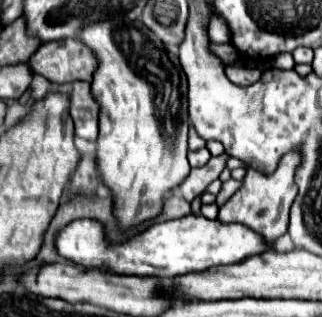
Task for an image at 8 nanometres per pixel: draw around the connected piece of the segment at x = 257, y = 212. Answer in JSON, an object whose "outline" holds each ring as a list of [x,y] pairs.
{"outline":[[[290,152],[280,160],[274,174],[264,176],[264,174],[260,174],[256,170],[250,170],[246,164],[234,160],[232,168],[244,166],[248,170],[248,174],[244,178],[242,188],[226,202],[226,206],[220,208],[218,220],[222,224],[232,224],[232,222],[244,224],[250,230],[258,232],[264,238],[264,242],[272,244],[276,238],[280,238],[288,230],[288,212],[290,212],[290,206],[292,206],[292,202],[294,202],[294,198],[298,194],[298,186],[294,184],[294,170],[298,168],[298,164],[300,164],[300,154]]]}

